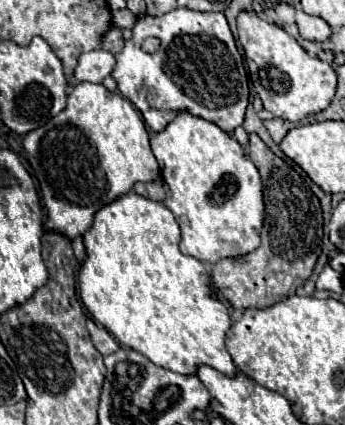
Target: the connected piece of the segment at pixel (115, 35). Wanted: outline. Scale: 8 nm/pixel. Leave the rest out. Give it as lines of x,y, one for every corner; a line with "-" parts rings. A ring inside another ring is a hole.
111,27
103,39
101,39
101,49
109,51
109,53
119,53
123,47
123,35
121,35
121,29
119,27

